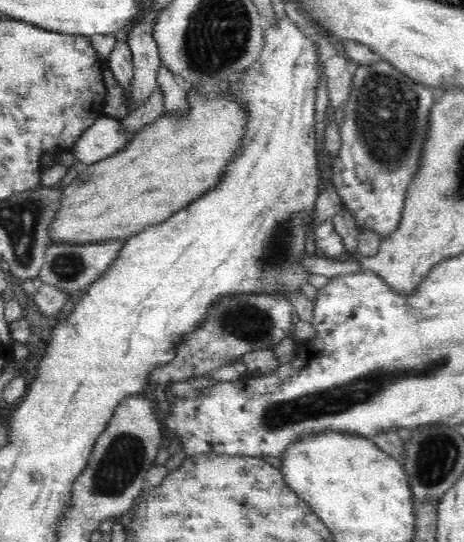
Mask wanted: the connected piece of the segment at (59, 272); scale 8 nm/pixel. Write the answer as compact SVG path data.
M105 239L93 243L65 243L51 240L46 247L44 264L39 276L45 284L52 283L73 296L83 286L89 286L99 279L101 273L107 271L118 258L125 242L125 239Z

